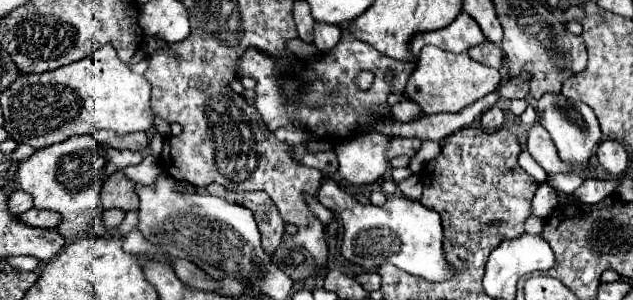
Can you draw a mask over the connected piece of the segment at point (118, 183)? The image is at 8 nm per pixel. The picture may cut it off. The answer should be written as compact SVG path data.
M123 169L115 171L113 177L103 185L101 191L101 205L105 209L111 207L121 207L125 211L133 211L139 207L139 197L137 197L137 183L129 179Z

